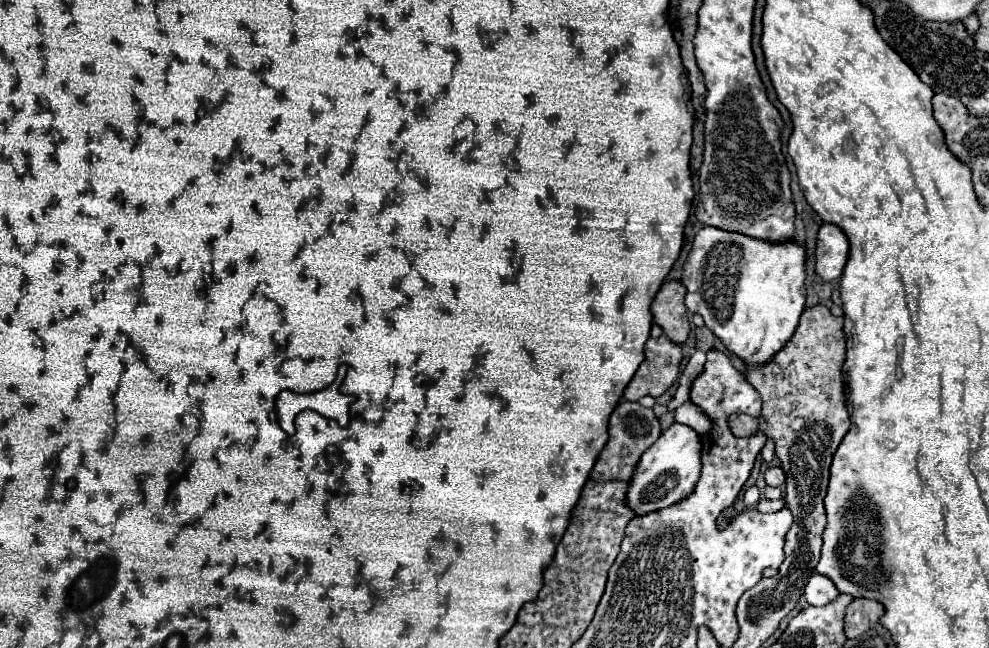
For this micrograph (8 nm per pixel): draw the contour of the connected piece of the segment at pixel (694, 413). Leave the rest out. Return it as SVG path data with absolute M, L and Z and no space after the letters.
M686 401L684 405L680 405L680 407L676 409L674 421L692 427L692 429L694 429L696 433L700 433L700 435L704 435L704 433L710 431L710 421L708 421L708 417L706 417L704 413L700 413L700 411L696 409L696 405L690 403L690 401Z

